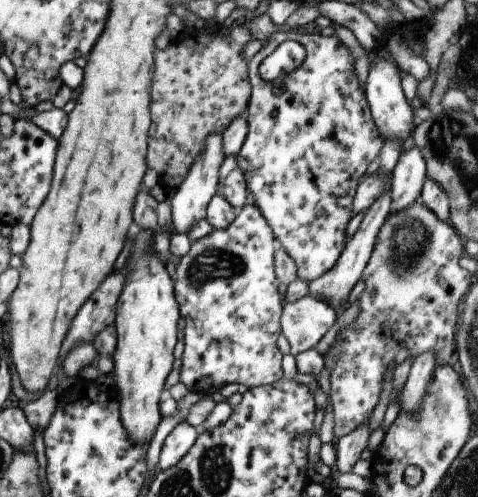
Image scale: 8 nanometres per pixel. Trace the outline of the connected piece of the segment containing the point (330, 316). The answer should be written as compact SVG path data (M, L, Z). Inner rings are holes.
M310 294L293 303L285 300L280 317L281 333L289 340L290 354L296 356L314 349L337 319L328 303Z

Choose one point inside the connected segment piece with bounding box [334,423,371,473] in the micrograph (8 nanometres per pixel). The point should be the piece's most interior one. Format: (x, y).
(348, 448)

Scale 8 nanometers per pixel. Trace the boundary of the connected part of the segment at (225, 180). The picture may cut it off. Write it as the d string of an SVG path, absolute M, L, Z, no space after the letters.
M228 155L224 159L219 172L217 194L226 198L234 208L240 208L246 203L249 190L237 156Z

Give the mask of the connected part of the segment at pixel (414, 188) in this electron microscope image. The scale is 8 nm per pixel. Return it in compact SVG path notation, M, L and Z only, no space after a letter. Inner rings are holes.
M418 147L402 152L391 173L390 212L400 212L420 201L423 184L427 181L427 166Z

